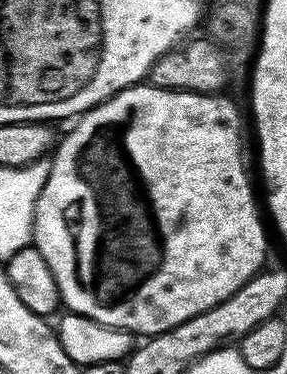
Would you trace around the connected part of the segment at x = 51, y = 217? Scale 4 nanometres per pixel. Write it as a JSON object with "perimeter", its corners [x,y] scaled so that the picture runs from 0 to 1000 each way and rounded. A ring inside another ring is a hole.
{"perimeter":[[[523,227],[443,233],[383,254],[362,275],[341,275],[334,286],[289,299],[258,321],[261,342],[223,372],[216,364],[202,374],[174,417],[178,449],[164,468],[157,457],[150,503],[122,537],[115,658],[164,701],[164,717],[192,746],[202,797],[216,818],[220,810],[233,818],[237,834],[293,842],[474,898],[498,896],[484,901],[523,901],[568,885],[599,885],[617,869],[742,826],[902,733],[920,711],[916,690],[930,682],[930,628],[902,588],[902,553],[875,513],[875,479],[847,449],[847,393],[833,385],[833,297],[815,270],[784,257],[777,249],[596,243],[585,233]]]}

